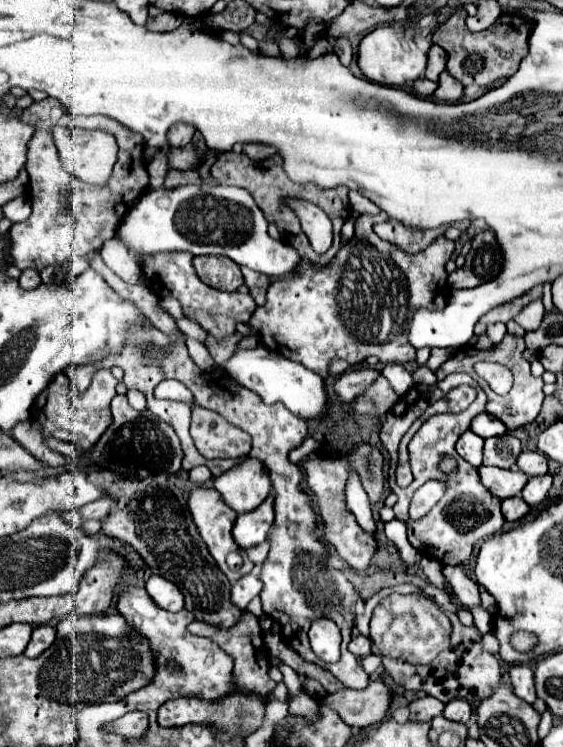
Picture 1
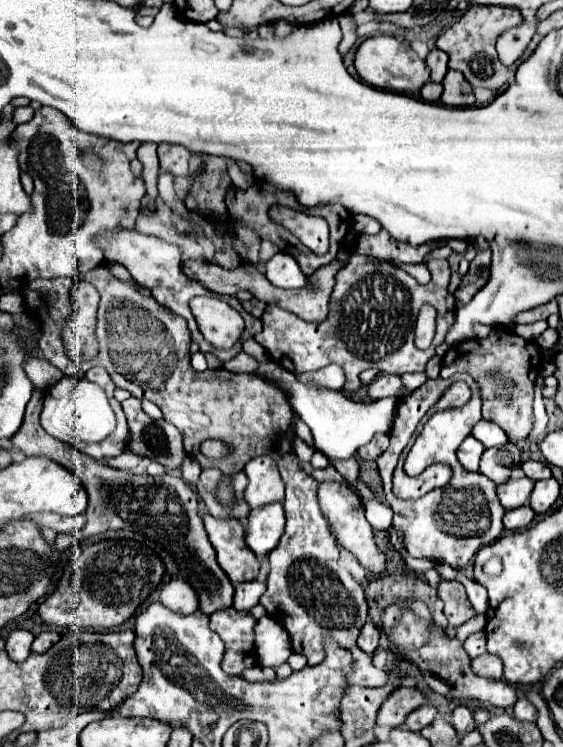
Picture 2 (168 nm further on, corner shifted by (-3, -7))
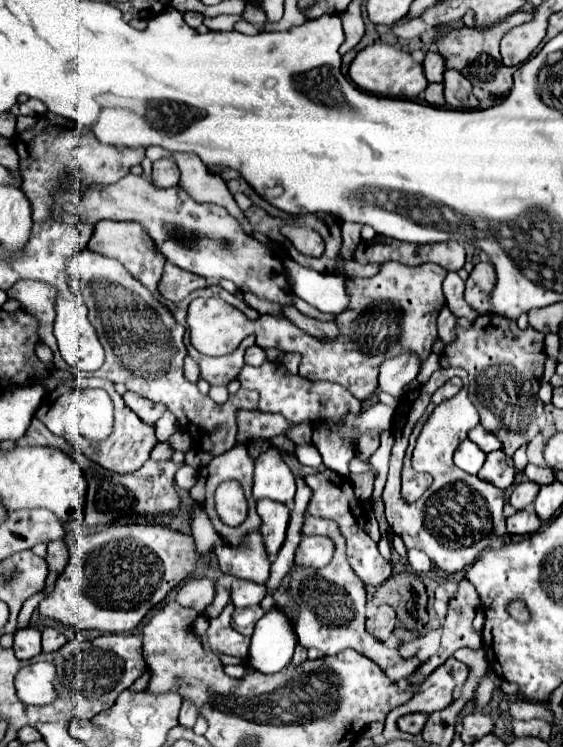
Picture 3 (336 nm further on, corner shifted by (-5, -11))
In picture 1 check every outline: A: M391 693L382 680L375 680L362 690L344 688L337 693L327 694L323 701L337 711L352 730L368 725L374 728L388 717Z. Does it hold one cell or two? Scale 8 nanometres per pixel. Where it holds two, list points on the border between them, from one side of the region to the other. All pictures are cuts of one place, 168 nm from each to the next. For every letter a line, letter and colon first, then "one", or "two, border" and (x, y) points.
A: one

